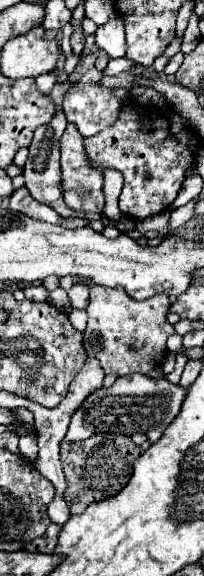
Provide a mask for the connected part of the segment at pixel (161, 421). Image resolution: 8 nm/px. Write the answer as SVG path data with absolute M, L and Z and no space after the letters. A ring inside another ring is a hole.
M127 374L119 376L113 386L105 388L101 386L93 394L87 396L87 400L75 410L71 416L67 440L77 442L77 440L87 440L93 434L127 434L133 436L137 432L147 434L149 442L155 444L165 428L175 420L175 416L181 410L185 398L185 388L175 386L169 380L161 378L149 378L145 374Z

